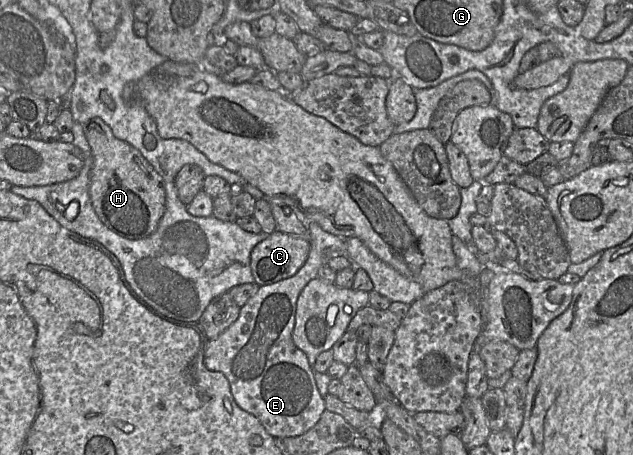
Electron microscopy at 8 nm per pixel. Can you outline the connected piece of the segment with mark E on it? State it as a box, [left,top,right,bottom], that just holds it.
[204,221,346,438]

